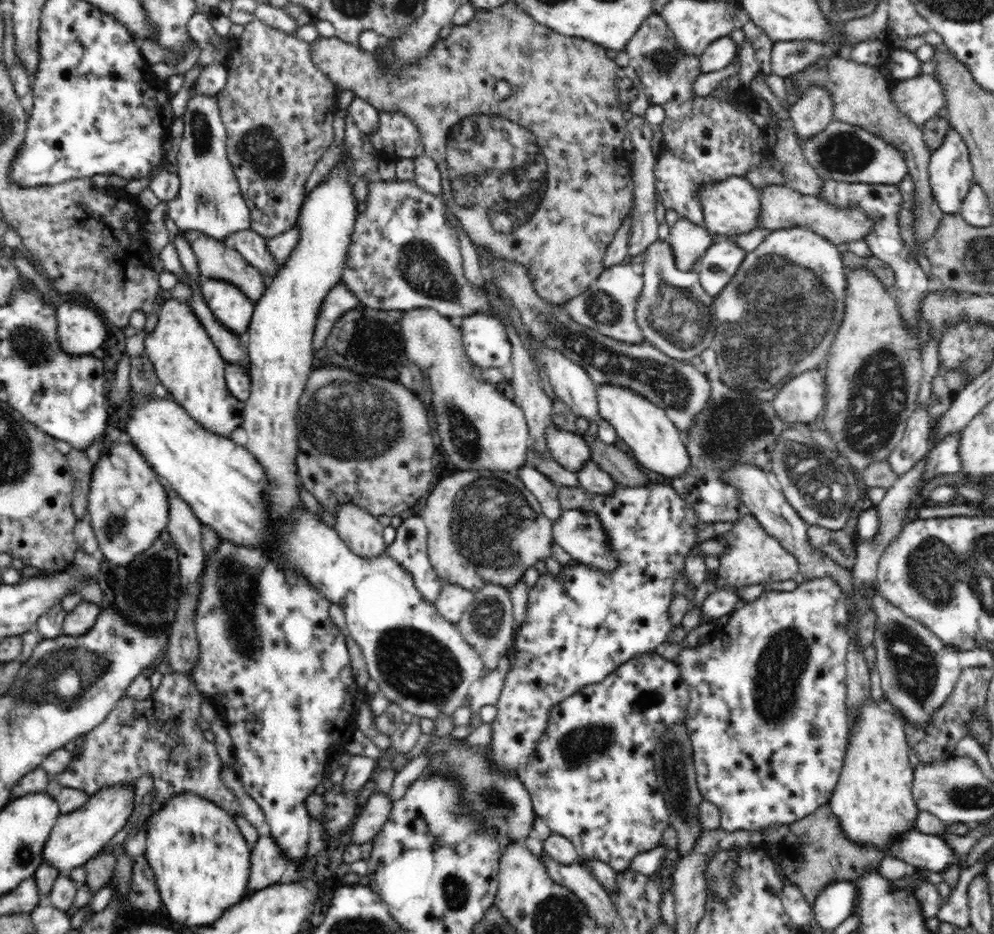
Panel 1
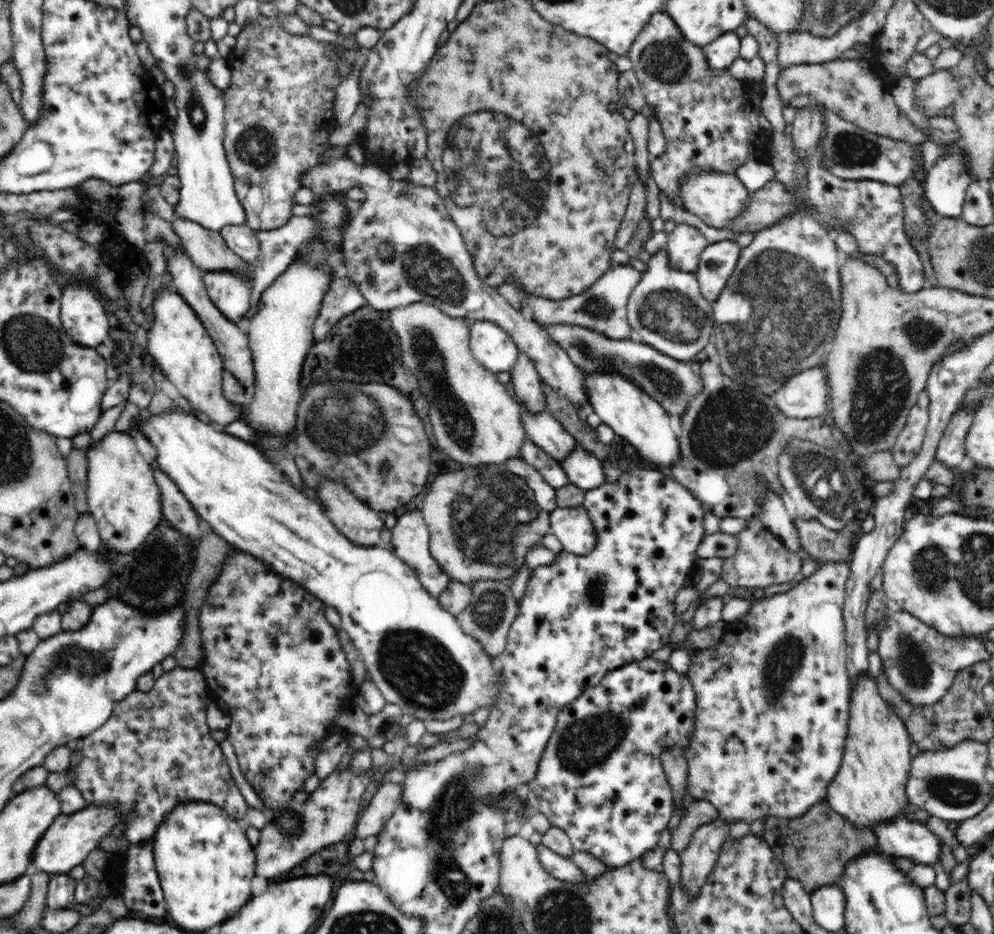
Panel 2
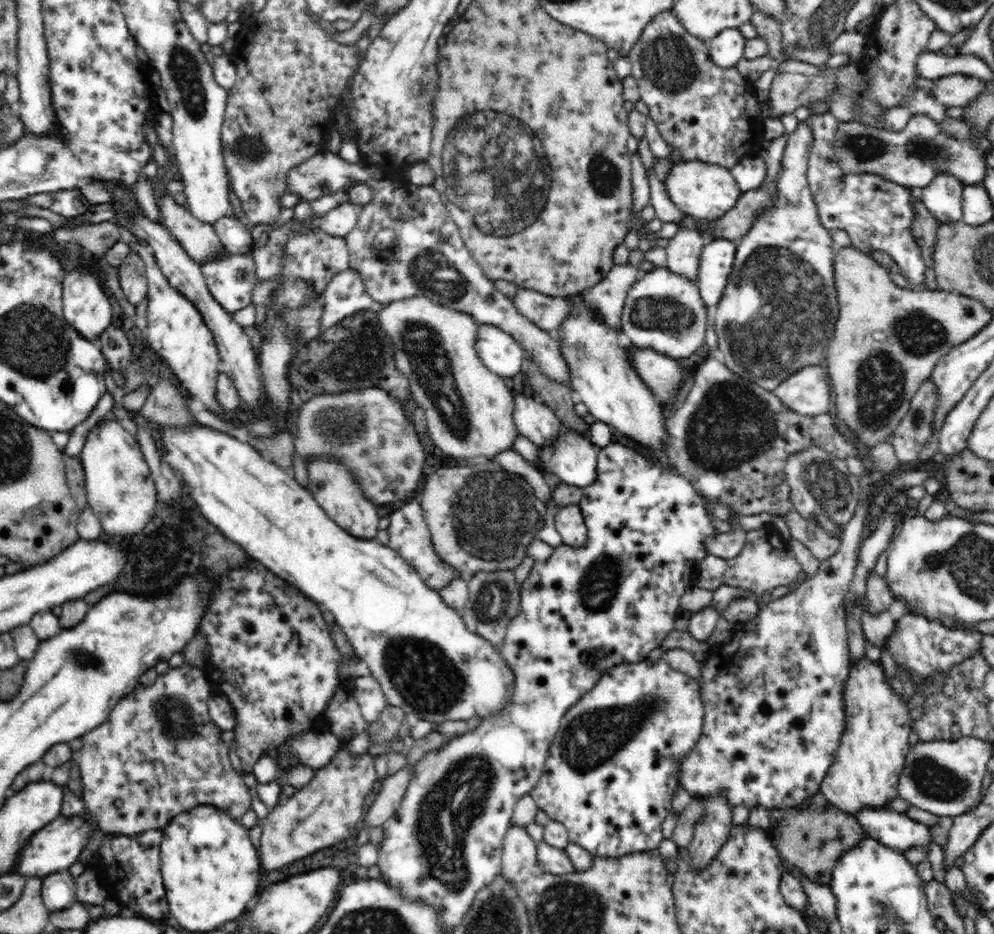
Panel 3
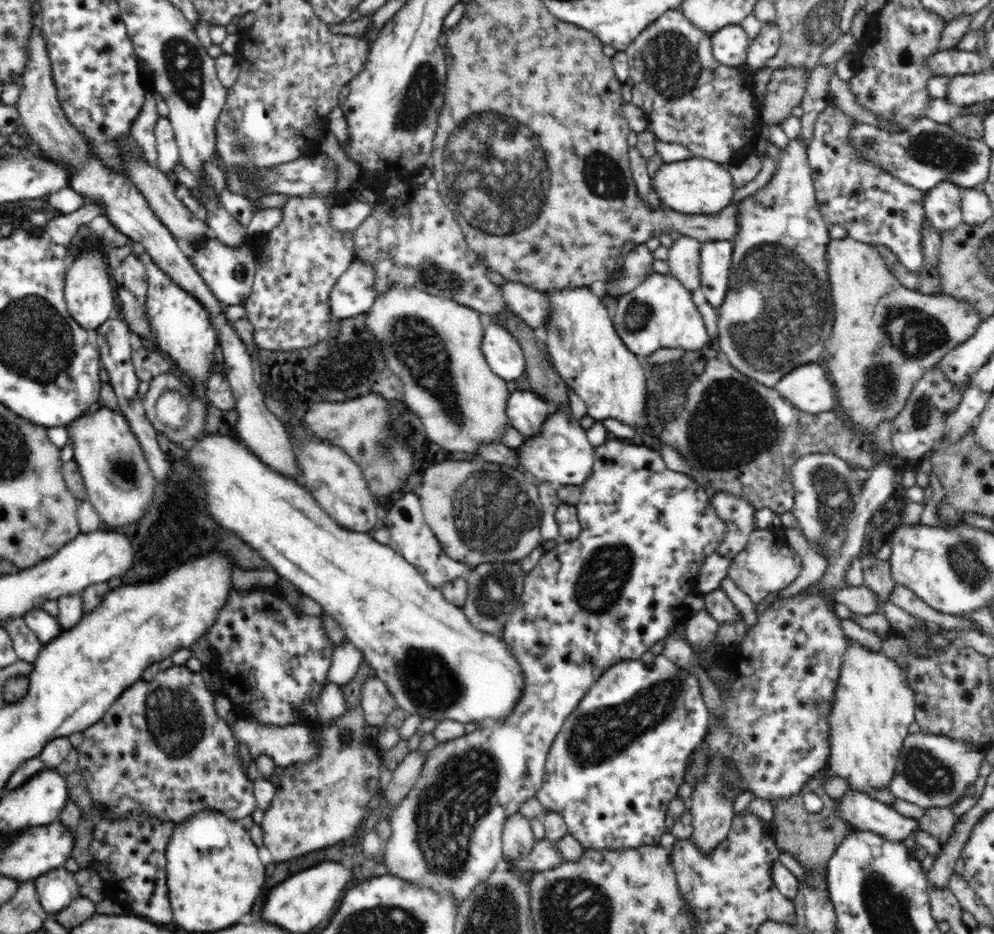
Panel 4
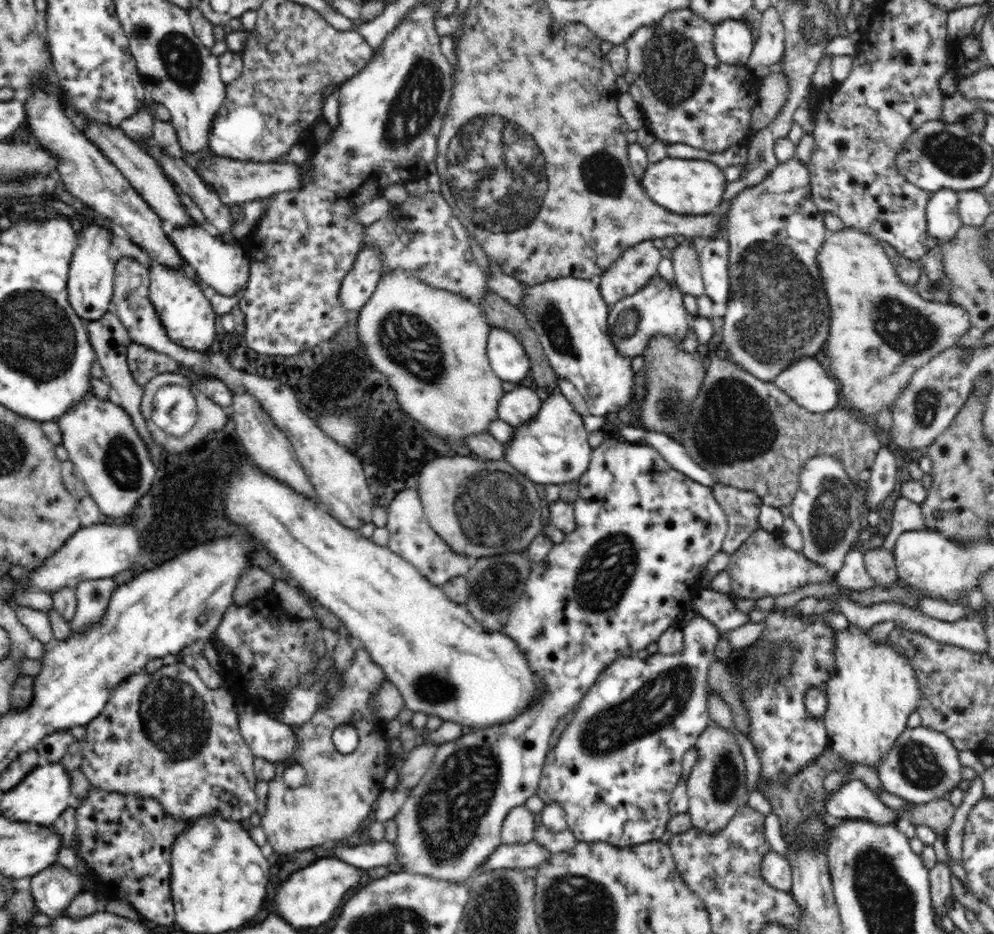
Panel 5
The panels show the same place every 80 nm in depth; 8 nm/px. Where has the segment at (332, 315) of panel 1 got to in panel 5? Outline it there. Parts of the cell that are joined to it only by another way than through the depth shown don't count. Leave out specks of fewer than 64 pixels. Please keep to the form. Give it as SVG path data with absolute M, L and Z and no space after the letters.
M364 246L356 257L355 265L342 279L339 301L346 310L358 313L358 310L370 300L383 276L383 262L380 249L376 246Z

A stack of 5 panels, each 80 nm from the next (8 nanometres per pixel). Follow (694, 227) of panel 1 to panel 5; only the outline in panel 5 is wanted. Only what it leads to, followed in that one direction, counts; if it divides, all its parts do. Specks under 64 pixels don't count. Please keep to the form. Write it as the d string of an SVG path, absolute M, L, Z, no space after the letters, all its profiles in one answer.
M682 240L674 250L671 250L669 257L673 264L677 287L684 294L692 296L705 294L696 248L691 243Z

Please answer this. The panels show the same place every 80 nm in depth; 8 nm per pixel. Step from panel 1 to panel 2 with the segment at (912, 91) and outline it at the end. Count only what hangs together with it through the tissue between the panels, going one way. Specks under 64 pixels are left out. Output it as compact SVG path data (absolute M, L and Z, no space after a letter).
M938 70L914 84L914 107L926 117L937 117L948 107L954 106L960 84L946 70Z

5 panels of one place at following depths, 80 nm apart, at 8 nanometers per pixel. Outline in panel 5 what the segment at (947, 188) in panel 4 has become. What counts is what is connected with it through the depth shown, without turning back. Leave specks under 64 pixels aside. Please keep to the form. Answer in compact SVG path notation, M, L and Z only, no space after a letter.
M940 189L931 193L927 204L927 234L941 245L952 240L961 227L958 212L958 192Z

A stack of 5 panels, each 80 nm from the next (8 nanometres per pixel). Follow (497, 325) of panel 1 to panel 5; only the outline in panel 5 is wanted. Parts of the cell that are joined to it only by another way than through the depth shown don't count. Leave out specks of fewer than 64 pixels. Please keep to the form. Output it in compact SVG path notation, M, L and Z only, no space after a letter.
M491 327L487 355L492 370L499 379L517 384L527 383L531 362L525 348L511 332Z

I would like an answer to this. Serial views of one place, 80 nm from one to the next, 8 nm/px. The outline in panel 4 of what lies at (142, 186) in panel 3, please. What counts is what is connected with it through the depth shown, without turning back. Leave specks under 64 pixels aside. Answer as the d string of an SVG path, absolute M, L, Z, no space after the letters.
M148 92L145 100L145 106L142 108L138 119L130 126L130 134L142 149L143 156L148 164L157 166L157 146L154 134L156 123L160 118L156 99Z

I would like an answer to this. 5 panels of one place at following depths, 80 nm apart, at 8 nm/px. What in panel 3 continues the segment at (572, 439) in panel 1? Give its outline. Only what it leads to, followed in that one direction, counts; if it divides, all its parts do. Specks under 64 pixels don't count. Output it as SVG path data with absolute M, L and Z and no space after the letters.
M518 394L514 396L514 423L520 435L538 448L550 447L564 425L555 412L538 397Z

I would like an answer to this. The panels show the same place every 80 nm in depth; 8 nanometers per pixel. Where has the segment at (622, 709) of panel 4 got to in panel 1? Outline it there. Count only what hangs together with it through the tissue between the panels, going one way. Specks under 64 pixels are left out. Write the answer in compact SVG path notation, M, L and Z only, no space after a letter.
M644 653L643 655L633 656L628 662L621 664L614 672L611 672L599 683L580 688L579 691L567 696L562 703L556 704L551 710L551 715L547 724L544 736L540 738L539 745L530 756L531 759L527 767L523 770L520 780L528 790L533 809L538 817L542 818L546 826L551 830L551 834L558 834L567 838L576 849L580 860L592 858L609 864L616 872L624 871L629 868L629 862L642 852L648 852L659 846L662 832L669 826L668 809L664 802L663 794L658 790L656 780L655 764L652 753L656 750L662 734L672 728L674 723L684 723L687 719L689 703L689 688L682 680L679 667L672 661L666 660L663 656L654 653Z

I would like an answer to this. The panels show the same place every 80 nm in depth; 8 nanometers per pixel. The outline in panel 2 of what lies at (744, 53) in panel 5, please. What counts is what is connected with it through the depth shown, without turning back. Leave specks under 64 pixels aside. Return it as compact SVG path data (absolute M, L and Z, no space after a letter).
M728 32L703 48L708 66L713 71L727 69L740 56L741 39L736 32Z

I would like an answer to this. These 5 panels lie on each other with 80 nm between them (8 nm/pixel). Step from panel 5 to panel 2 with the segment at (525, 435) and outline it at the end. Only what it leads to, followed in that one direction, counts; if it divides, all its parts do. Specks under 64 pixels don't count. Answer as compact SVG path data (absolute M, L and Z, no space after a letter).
M580 444L568 459L559 463L571 484L585 492L595 490L605 484L605 473L600 460L588 453Z

